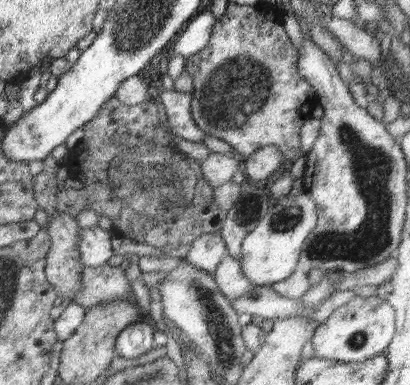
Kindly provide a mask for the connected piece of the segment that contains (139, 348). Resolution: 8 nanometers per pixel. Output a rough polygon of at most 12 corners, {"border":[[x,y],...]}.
{"border":[[128,324],[115,341],[116,355],[136,359],[152,349],[154,329]]}

